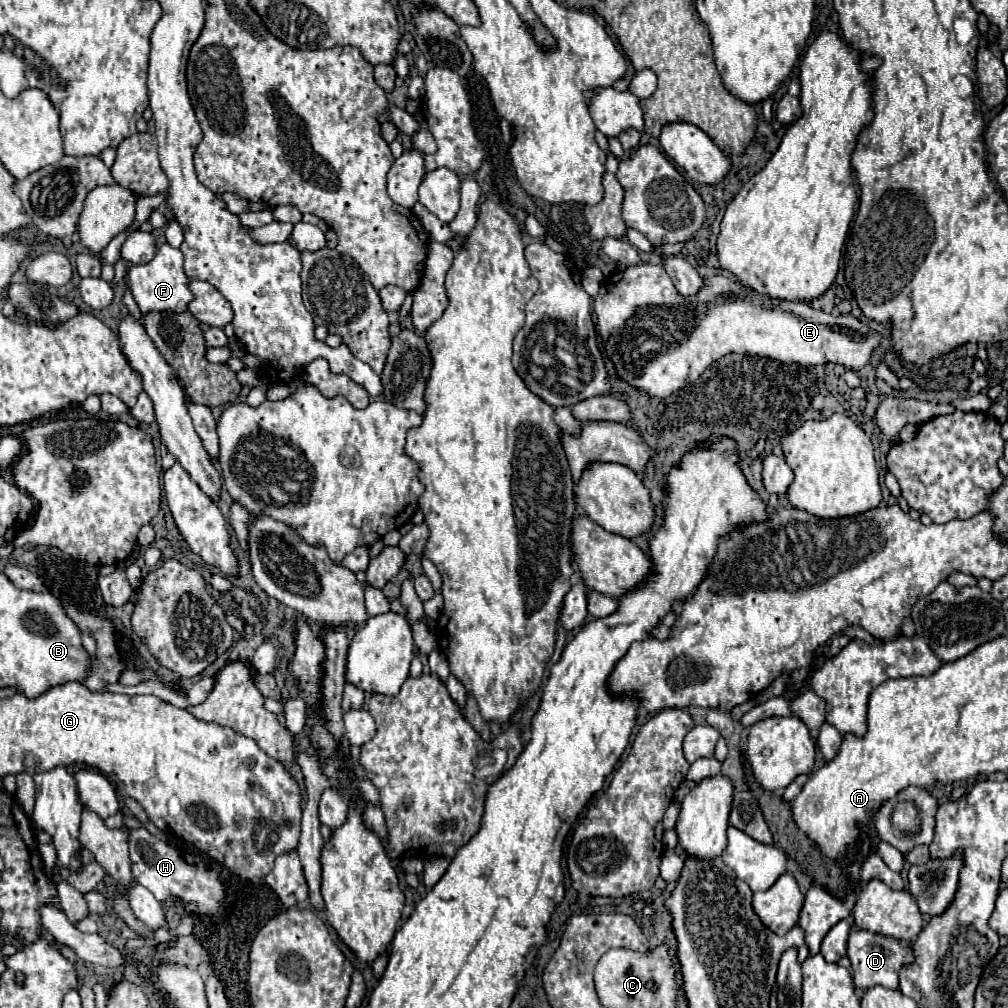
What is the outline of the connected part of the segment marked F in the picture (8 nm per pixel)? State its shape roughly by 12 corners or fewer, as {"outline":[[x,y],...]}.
{"outline":[[162,244],[128,268],[140,312],[184,312],[192,302],[184,256]]}

